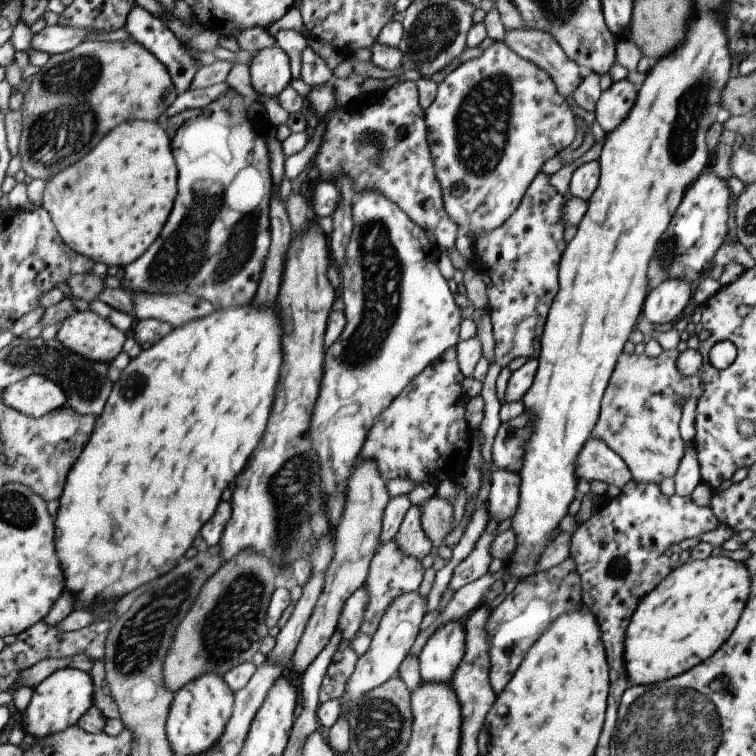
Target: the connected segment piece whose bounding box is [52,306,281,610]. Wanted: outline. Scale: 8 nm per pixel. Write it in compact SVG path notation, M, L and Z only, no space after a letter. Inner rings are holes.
M237 306L237 308L225 308L217 310L201 320L193 320L185 323L185 326L174 327L173 330L161 337L155 346L141 349L140 353L129 359L129 364L123 368L119 378L113 382L109 398L105 401L101 416L96 417L89 442L84 444L81 454L71 465L59 495L57 514L53 518L53 532L57 542L57 558L61 562L61 572L65 576L65 590L73 596L75 610L87 610L92 605L103 605L105 602L113 602L127 592L139 588L141 584L147 584L161 574L169 572L177 560L185 554L185 550L191 546L193 538L197 536L199 528L213 516L219 496L223 488L243 470L247 458L251 456L253 448L261 440L263 428L269 418L271 402L273 402L273 390L281 366L281 344L279 344L281 328L277 324L277 318L271 310L255 310L251 306Z

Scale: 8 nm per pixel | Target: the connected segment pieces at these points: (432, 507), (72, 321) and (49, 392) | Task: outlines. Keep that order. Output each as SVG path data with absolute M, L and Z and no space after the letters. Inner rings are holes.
M435 493L420 505L420 511L419 520L422 531L430 538L432 546L438 547L442 544L443 537L450 532L453 507L449 502L440 498L437 493Z
M75 310L54 337L63 348L81 358L109 364L120 352L125 334L93 311Z
M30 374L2 391L2 401L21 414L39 418L62 406L66 396L61 387L42 374Z

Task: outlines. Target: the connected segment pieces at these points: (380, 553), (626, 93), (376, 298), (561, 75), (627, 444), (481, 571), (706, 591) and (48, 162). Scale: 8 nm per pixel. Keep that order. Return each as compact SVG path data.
M394 539L379 544L370 560L367 578L363 584L366 586L368 602L366 603L361 626L358 630L363 634L368 634L371 638L389 603L400 594L417 591L417 587L421 584L423 571L424 568L422 567L421 561L405 556L396 546Z
M627 79L612 82L606 90L601 91L594 108L594 119L605 133L611 132L625 118L625 115L628 114L629 109L632 107L636 94L635 86Z
M368 189L353 200L351 207L353 230L349 244L345 246L345 266L341 268L343 286L343 312L346 323L335 342L324 351L323 372L320 378L318 395L314 402L308 422L308 437L317 454L319 478L325 491L325 514L328 529L315 545L309 546L305 554L310 562L310 573L302 584L299 600L288 621L279 629L274 638L273 648L266 654L265 663L272 665L287 664L299 642L307 619L321 594L324 576L334 553L334 532L341 518L347 481L353 470L353 460L360 454L366 434L378 414L416 377L430 362L439 358L447 349L459 341L460 309L454 303L446 280L437 269L439 251L429 242L425 231L409 220L389 199L377 191Z
M506 29L501 42L544 70L562 97L572 94L580 83L578 64L565 56L549 34L535 29Z
M676 348L664 350L657 357L647 357L644 354L621 353L617 357L609 382L604 388L601 398L599 418L591 432L591 438L597 438L607 445L629 469L631 479L638 483L653 483L658 485L663 478L672 477L684 453L684 442L679 437L677 423L681 418L681 405L690 396L693 389L699 386L698 376L686 377L677 370Z
M488 516L488 524L485 530L477 537L469 554L453 569L453 574L447 587L456 591L467 583L477 580L487 572L489 562L492 559L489 545L496 537L495 526L495 522L491 522Z
M717 555L672 568L635 607L624 632L624 671L631 685L655 684L709 658L731 634L744 609L750 575L743 562Z
M131 39L111 43L81 41L68 51L48 56L45 64L28 78L28 82L28 92L22 94L19 107L22 127L17 152L21 170L32 180L42 181L77 162L119 122L139 118L155 123L178 95L166 68L152 53Z

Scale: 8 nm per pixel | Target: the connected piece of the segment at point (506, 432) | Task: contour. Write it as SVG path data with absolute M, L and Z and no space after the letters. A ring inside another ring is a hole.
M525 412L507 422L501 422L491 443L493 468L517 472L521 468L523 448L529 438L529 418Z

